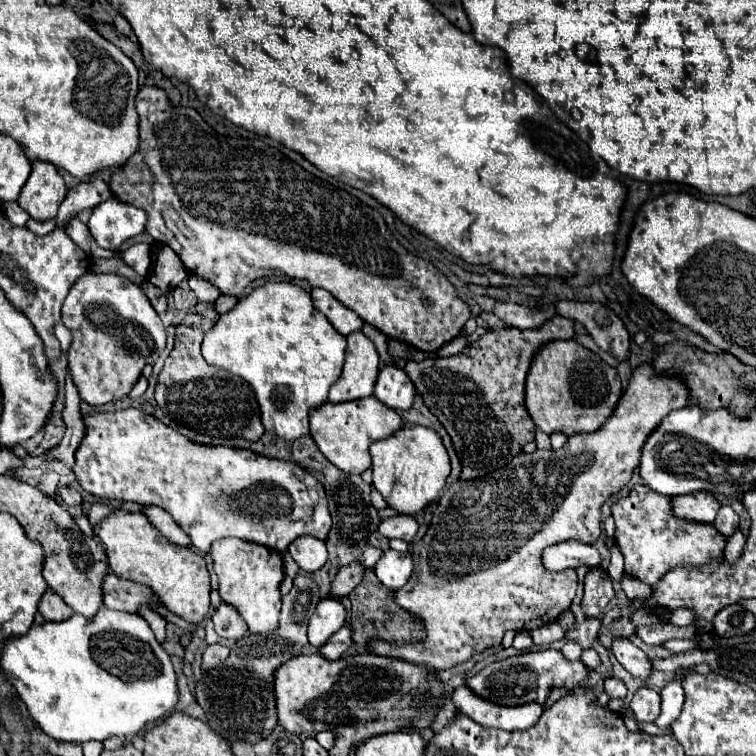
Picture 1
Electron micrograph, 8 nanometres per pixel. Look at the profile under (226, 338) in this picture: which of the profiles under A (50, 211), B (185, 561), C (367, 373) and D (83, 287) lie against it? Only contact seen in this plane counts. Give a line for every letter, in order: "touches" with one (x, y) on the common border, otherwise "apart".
A: apart
B: apart
C: touches (341, 370)
D: apart

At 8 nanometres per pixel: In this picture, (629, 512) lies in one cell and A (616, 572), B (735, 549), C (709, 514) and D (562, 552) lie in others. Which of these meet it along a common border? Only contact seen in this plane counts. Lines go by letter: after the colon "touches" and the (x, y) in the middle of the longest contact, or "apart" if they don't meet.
A: touches (622, 556)
B: touches (724, 547)
C: touches (686, 518)
D: apart

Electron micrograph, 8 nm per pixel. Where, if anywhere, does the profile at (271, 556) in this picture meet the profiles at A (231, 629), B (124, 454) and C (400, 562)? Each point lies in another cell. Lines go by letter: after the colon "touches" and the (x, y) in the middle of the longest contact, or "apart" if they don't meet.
A: touches (239, 613)
B: touches (245, 540)
C: apart

